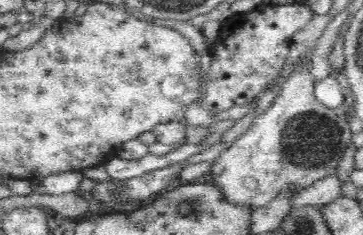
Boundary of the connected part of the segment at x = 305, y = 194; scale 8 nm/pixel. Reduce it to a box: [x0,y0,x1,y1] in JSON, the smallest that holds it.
[288,173,341,207]

